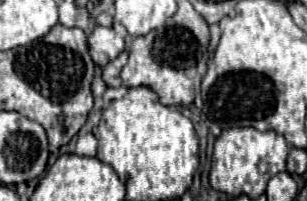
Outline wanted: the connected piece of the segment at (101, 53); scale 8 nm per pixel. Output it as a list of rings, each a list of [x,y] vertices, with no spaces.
[[[95,27],[87,37],[87,45],[93,63],[99,67],[113,61],[125,47],[123,37],[119,37],[111,27]]]

